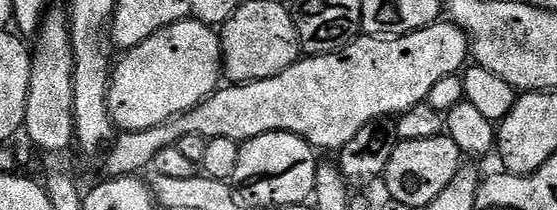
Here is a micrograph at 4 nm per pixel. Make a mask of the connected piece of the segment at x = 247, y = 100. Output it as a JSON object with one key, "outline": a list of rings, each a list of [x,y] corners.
{"outline":[[[439,19],[423,29],[405,33],[402,37],[387,39],[359,35],[335,53],[303,56],[295,65],[275,77],[245,83],[230,83],[225,86],[227,89],[219,87],[215,89],[214,94],[204,98],[196,107],[156,127],[131,133],[119,132],[106,151],[105,176],[107,178],[132,177],[141,174],[141,169],[149,170],[153,166],[156,154],[164,151],[164,147],[178,146],[184,135],[200,135],[207,141],[232,139],[241,143],[265,133],[294,133],[297,137],[303,137],[309,145],[314,146],[315,150],[340,151],[351,141],[352,135],[360,131],[360,127],[379,119],[393,118],[399,113],[423,104],[428,91],[432,91],[432,87],[436,87],[440,79],[455,76],[467,64],[470,56],[470,41],[466,38],[464,30],[445,19]]]}

